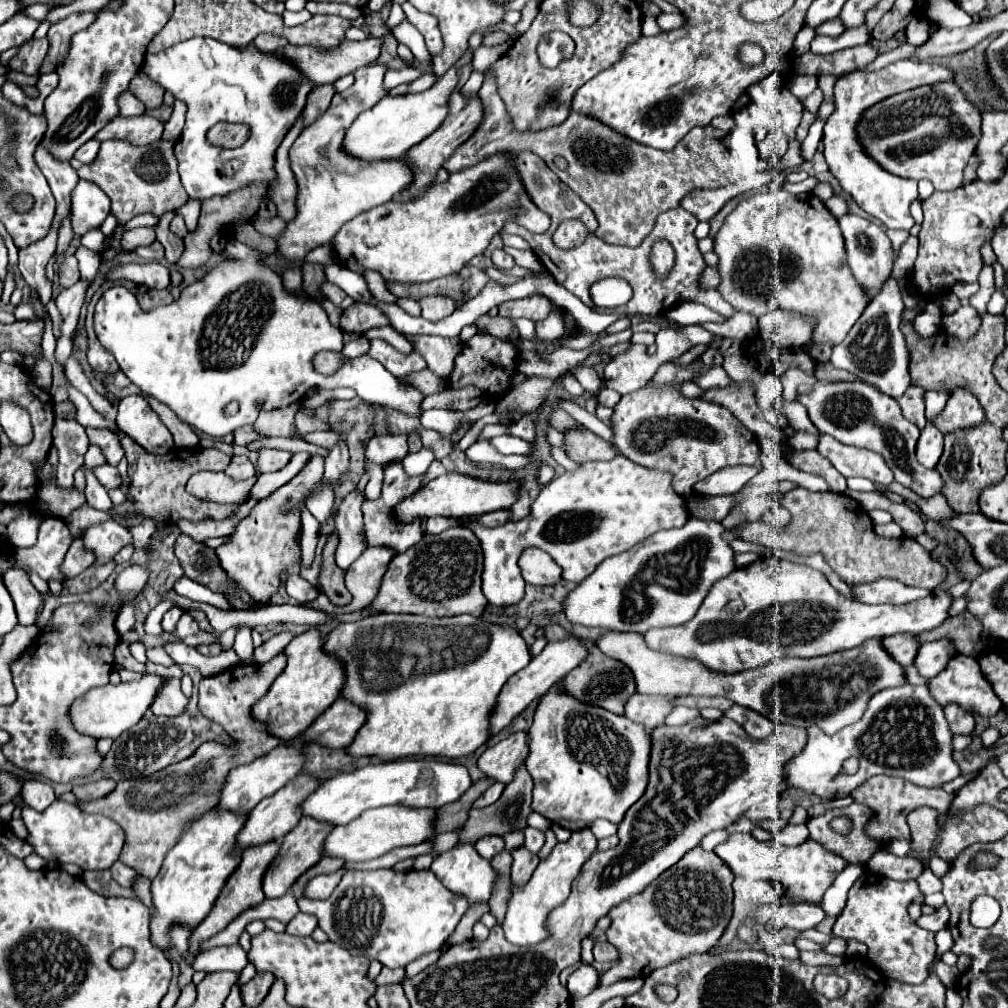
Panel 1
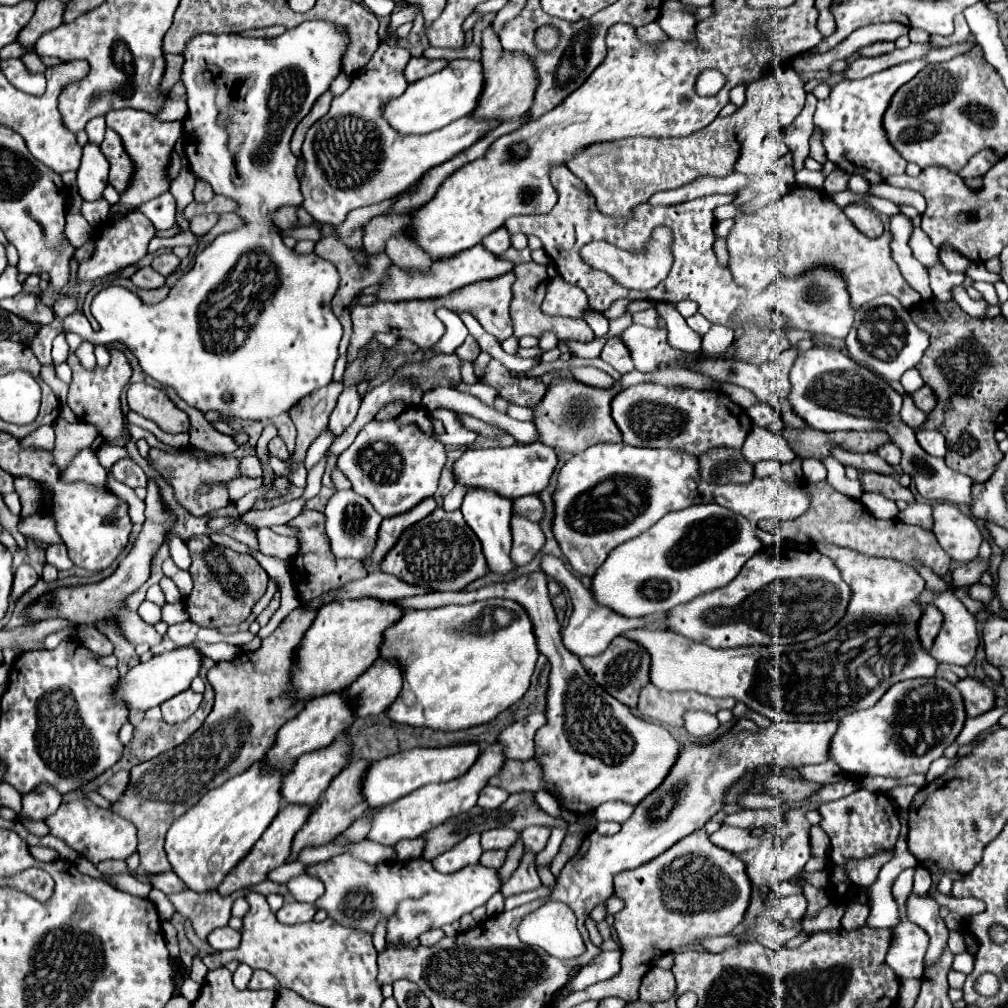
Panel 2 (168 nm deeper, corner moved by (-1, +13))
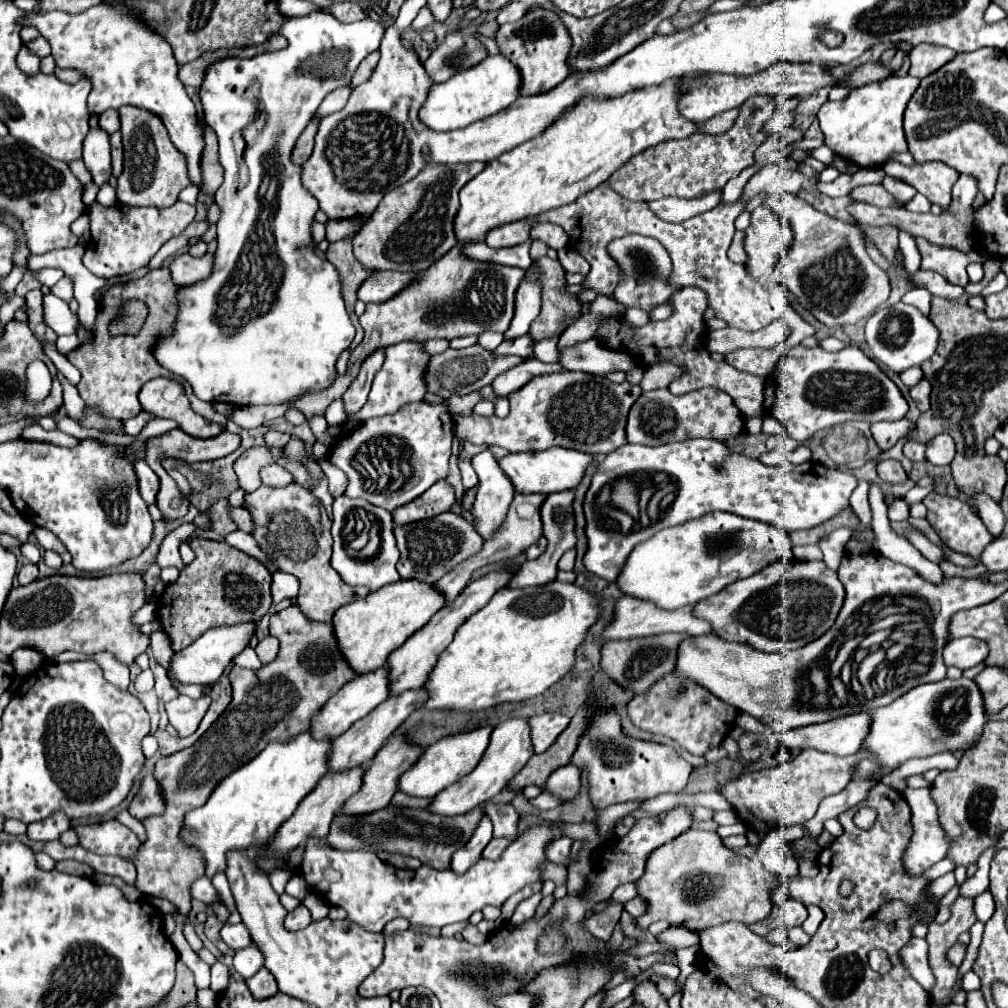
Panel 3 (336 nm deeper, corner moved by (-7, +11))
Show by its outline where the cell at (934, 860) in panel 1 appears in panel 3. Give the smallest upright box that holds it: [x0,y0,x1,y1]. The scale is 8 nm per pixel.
[974,891,994,923]

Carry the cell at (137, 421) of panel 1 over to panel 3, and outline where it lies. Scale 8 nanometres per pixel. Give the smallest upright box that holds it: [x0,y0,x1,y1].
[140,377,222,439]

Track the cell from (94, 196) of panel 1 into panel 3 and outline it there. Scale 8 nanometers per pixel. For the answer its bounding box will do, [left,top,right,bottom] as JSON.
[84,127,112,187]

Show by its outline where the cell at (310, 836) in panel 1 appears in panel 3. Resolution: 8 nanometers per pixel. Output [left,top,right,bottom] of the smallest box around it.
[338,739,422,815]

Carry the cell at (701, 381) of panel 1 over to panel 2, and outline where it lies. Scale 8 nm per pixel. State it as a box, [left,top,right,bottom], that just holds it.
[746,401,776,427]

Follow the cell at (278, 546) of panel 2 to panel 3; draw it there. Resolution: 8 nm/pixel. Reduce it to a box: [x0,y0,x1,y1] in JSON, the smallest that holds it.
[230,509,254,535]

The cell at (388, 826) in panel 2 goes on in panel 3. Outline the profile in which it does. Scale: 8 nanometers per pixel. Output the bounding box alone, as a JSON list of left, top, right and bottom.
[426,719,534,817]

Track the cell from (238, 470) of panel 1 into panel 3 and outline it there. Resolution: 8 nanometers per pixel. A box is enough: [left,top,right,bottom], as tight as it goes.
[260,463,292,487]

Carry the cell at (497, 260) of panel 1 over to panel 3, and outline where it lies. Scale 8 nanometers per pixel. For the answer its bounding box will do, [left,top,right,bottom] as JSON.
[484,221,530,249]

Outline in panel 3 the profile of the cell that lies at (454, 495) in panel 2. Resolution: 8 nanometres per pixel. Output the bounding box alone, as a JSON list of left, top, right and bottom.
[458,459,478,493]

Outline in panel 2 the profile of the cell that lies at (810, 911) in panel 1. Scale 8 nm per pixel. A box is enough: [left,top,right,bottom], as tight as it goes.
[778,893,808,919]

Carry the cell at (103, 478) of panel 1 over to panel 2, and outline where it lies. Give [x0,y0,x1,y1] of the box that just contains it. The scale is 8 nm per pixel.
[112,459,148,489]

